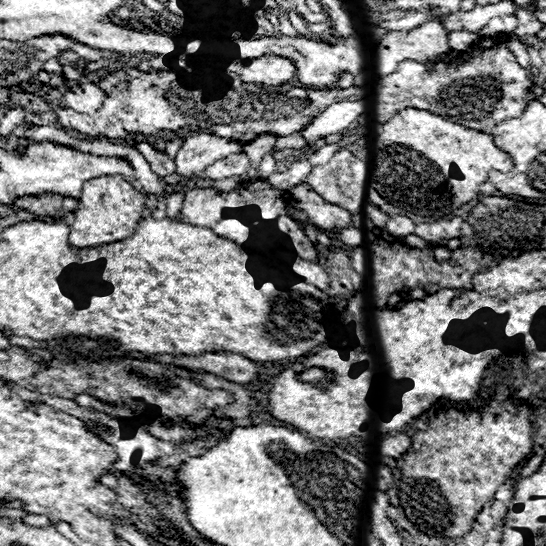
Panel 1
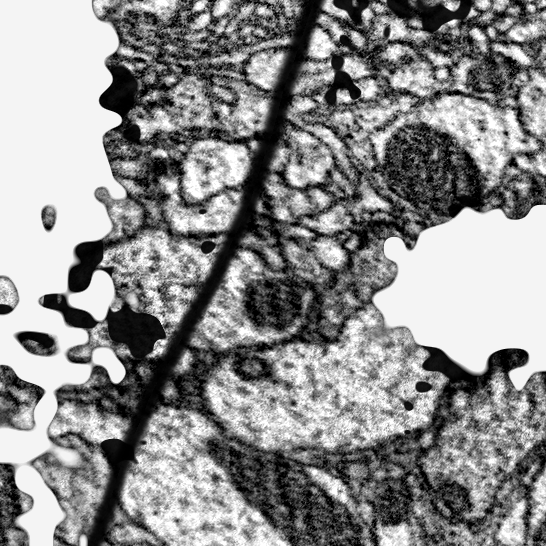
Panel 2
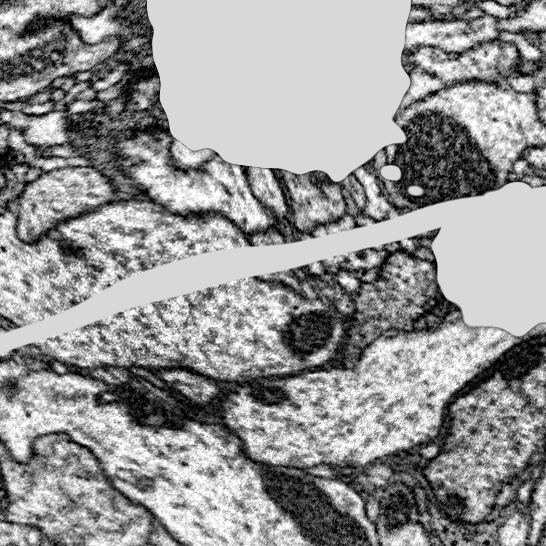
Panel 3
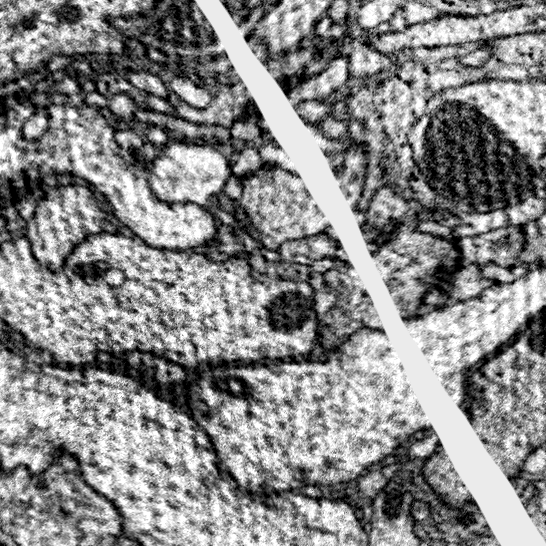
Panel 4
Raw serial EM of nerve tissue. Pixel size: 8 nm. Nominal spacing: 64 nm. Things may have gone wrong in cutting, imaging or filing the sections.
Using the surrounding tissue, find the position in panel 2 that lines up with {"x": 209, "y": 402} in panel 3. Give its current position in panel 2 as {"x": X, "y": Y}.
{"x": 178, "y": 376}

